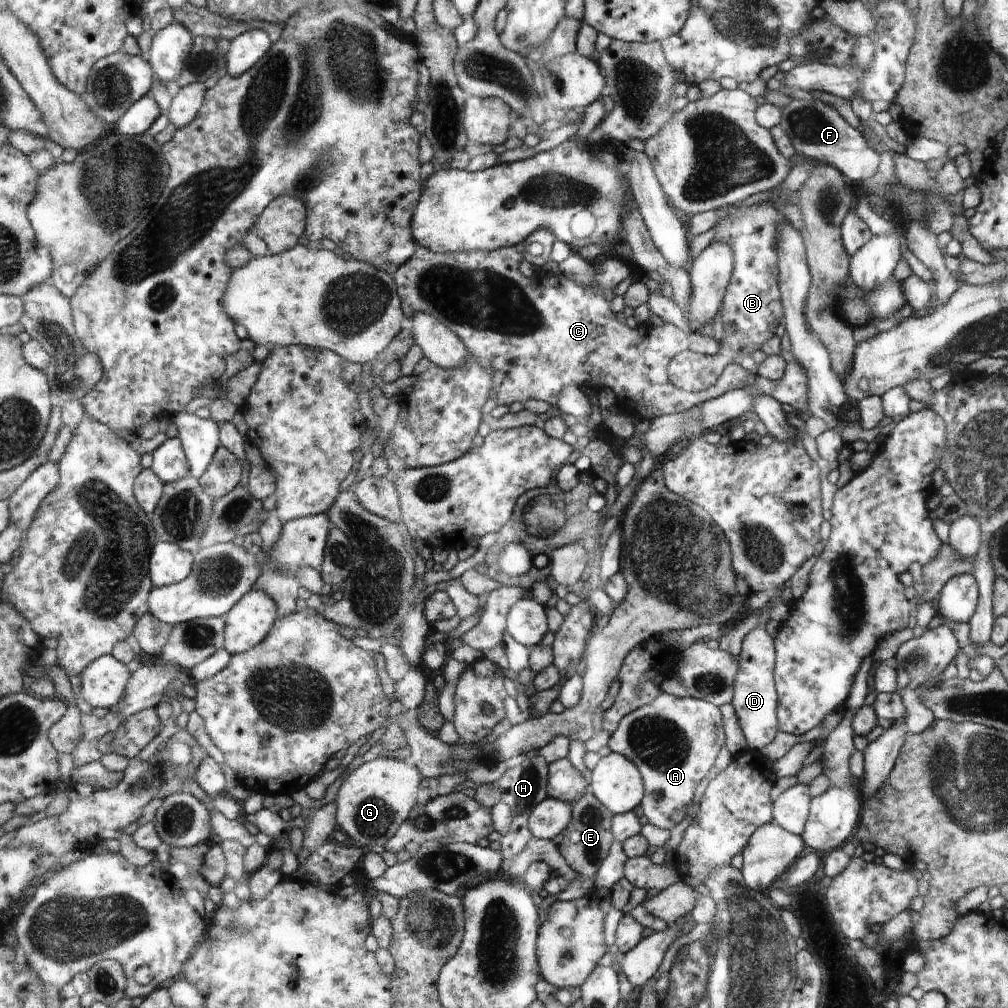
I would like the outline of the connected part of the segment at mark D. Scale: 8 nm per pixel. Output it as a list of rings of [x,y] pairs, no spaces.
[[[762,612],[758,616],[756,628],[748,632],[741,645],[741,652],[737,658],[738,673],[733,683],[733,698],[730,702],[734,707],[738,724],[746,737],[748,747],[752,751],[762,751],[770,744],[777,733],[778,722],[776,717],[777,693],[773,680],[775,668],[774,640],[766,632],[766,624],[770,620],[770,612]]]

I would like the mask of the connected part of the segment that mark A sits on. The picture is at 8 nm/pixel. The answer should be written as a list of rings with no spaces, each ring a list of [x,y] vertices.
[[[663,693],[648,705],[622,718],[607,745],[633,762],[644,778],[642,812],[649,824],[671,831],[684,820],[696,786],[708,776],[718,750],[724,746],[720,710],[704,700]]]

